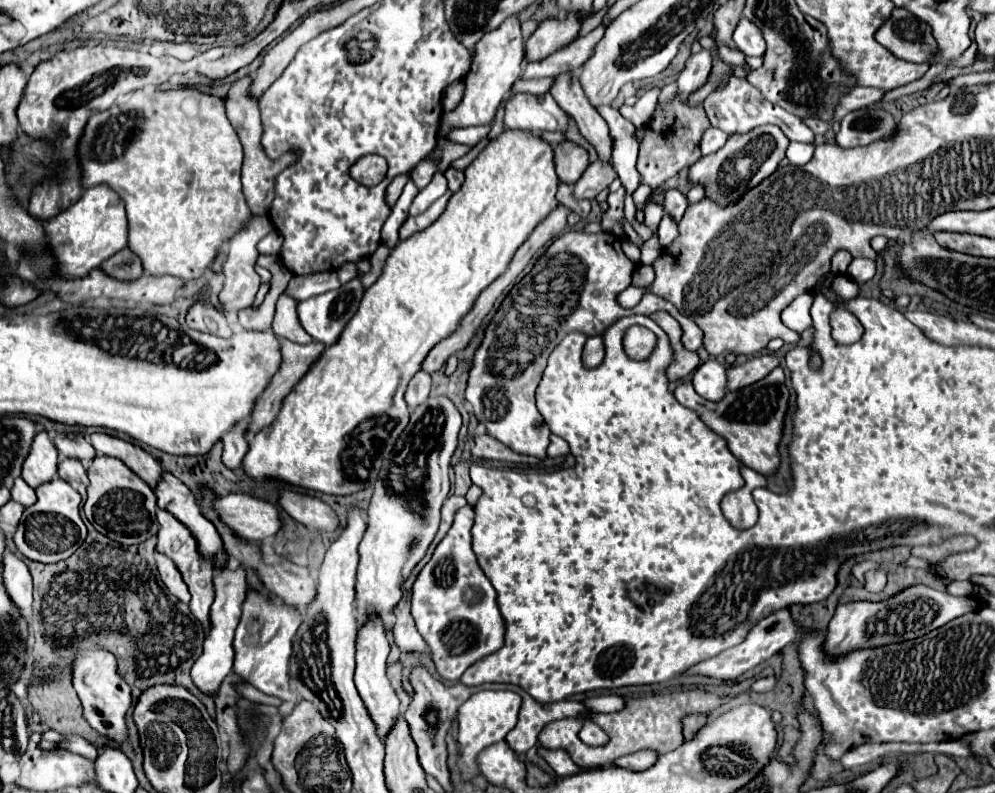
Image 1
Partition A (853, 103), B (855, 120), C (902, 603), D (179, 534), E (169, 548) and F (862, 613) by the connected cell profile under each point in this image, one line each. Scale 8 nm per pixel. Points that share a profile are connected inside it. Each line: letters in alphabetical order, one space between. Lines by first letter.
A
B
C F
D E

